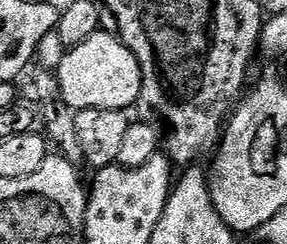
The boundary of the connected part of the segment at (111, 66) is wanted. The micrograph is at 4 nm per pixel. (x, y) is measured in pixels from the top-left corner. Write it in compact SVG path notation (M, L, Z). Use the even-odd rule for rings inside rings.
M100 32L89 36L89 40L68 49L67 55L59 65L57 77L61 96L64 98L65 104L73 111L84 110L85 108L109 108L110 110L130 111L139 101L143 73L137 64L137 56L133 56L131 49L119 37L114 33Z

